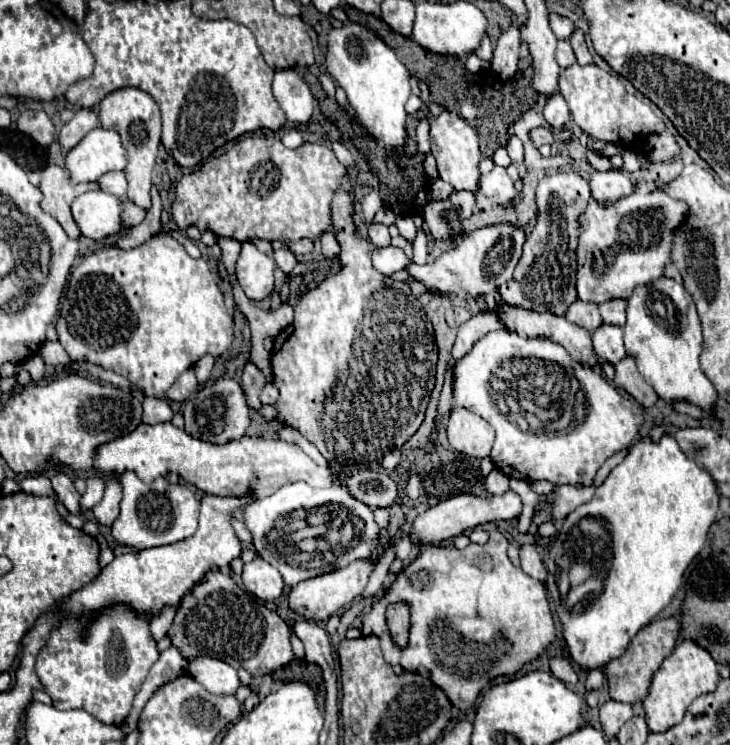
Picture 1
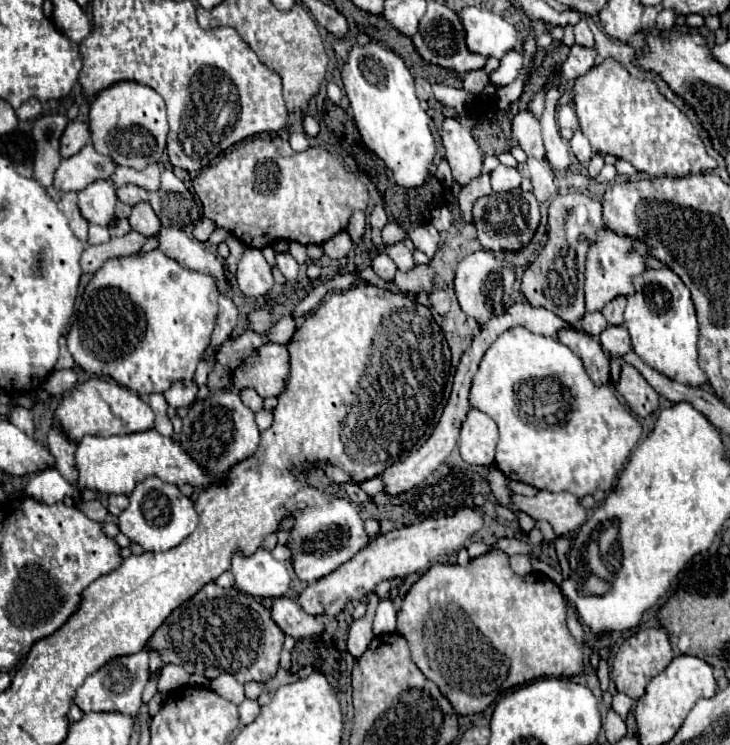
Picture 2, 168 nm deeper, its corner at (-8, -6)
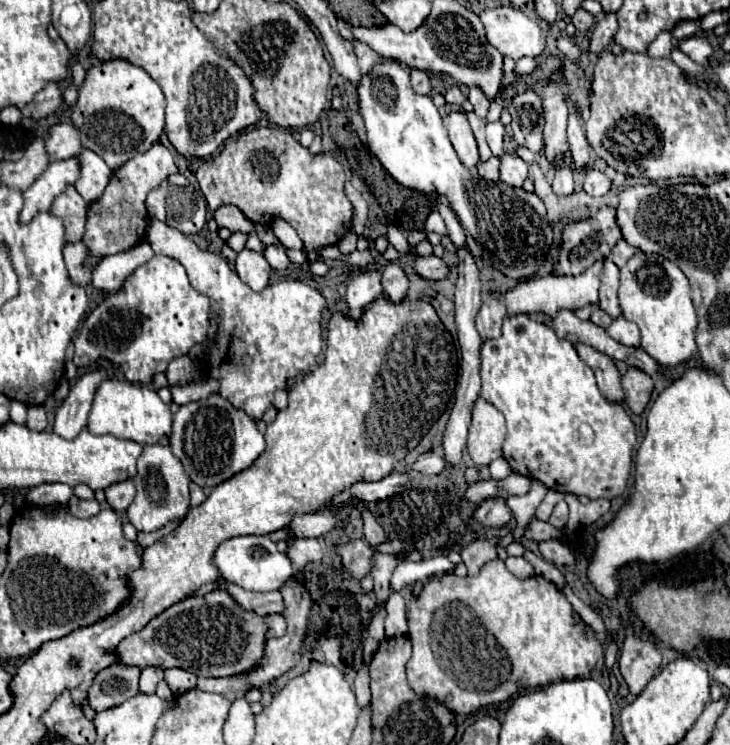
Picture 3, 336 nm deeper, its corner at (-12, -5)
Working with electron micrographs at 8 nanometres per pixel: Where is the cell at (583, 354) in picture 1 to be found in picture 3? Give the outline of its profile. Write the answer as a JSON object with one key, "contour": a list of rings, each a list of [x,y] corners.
{"contour":[[[576,344],[576,352],[596,374],[596,382],[604,398],[608,398],[608,402],[622,402],[624,390],[620,386],[620,372],[614,360],[608,358],[606,354],[600,354],[598,350],[592,350],[592,346],[584,346],[584,344]]]}

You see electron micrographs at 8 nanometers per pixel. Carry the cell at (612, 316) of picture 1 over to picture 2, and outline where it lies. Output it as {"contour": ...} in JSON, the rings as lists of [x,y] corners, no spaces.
{"contour":[[[616,297],[614,301],[610,301],[604,309],[602,315],[606,317],[606,321],[610,325],[622,325],[624,323],[624,307],[626,307],[626,297]]]}

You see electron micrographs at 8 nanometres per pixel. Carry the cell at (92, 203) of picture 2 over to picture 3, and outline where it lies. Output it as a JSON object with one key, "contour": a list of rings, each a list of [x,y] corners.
{"contour":[[[82,148],[78,158],[80,158],[80,178],[76,180],[74,188],[90,204],[102,196],[106,184],[110,182],[112,170],[96,152],[88,148]]]}

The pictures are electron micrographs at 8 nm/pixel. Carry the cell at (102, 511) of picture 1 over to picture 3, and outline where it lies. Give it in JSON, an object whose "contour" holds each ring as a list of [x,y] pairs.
{"contour":[[[128,478],[128,480],[124,480],[124,482],[116,482],[116,484],[112,484],[112,486],[108,486],[108,490],[106,490],[106,500],[108,500],[108,504],[116,510],[116,512],[124,512],[130,504],[132,504],[132,500],[134,500],[134,482],[132,482],[132,478]]]}

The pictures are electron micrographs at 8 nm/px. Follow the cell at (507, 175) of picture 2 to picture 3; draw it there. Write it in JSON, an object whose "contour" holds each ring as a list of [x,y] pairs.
{"contour":[[[504,154],[500,160],[502,160],[500,180],[510,186],[520,188],[522,182],[528,178],[528,164],[516,154]]]}

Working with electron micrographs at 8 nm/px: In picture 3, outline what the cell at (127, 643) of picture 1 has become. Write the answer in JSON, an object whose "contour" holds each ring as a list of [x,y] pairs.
{"contour":[[[112,664],[98,672],[90,690],[88,690],[88,704],[96,712],[114,708],[124,700],[138,694],[138,678],[140,668],[136,666],[120,666]]]}

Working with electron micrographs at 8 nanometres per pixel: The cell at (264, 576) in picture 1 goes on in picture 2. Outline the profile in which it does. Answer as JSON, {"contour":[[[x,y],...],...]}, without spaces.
{"contour":[[[258,549],[250,557],[234,555],[232,573],[236,585],[254,597],[282,597],[290,585],[288,569],[266,549]]]}

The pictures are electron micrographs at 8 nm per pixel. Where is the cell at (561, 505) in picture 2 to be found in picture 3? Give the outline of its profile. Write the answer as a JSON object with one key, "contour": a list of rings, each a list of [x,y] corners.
{"contour":[[[432,452],[432,454],[420,454],[416,462],[412,464],[412,470],[420,474],[440,474],[444,470],[444,458],[442,452]]]}

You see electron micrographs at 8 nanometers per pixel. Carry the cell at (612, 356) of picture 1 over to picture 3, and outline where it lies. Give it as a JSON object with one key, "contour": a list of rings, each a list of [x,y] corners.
{"contour":[[[622,316],[616,318],[612,322],[612,326],[608,326],[608,334],[616,342],[620,342],[624,346],[636,346],[636,348],[640,346],[640,330],[638,330],[638,326],[634,322],[622,318]]]}

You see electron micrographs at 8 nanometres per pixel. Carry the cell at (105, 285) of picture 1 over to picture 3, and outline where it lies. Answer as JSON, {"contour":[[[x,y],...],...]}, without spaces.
{"contour":[[[154,256],[150,262],[134,270],[134,274],[124,282],[124,288],[120,292],[106,294],[104,300],[88,314],[88,318],[80,328],[80,334],[74,340],[76,350],[72,362],[78,368],[82,368],[98,360],[108,360],[116,364],[130,382],[136,384],[152,382],[154,374],[166,372],[166,366],[172,358],[184,356],[190,352],[192,346],[204,342],[210,328],[208,314],[210,314],[210,300],[208,296],[202,296],[198,290],[190,286],[184,266],[168,256]]]}

